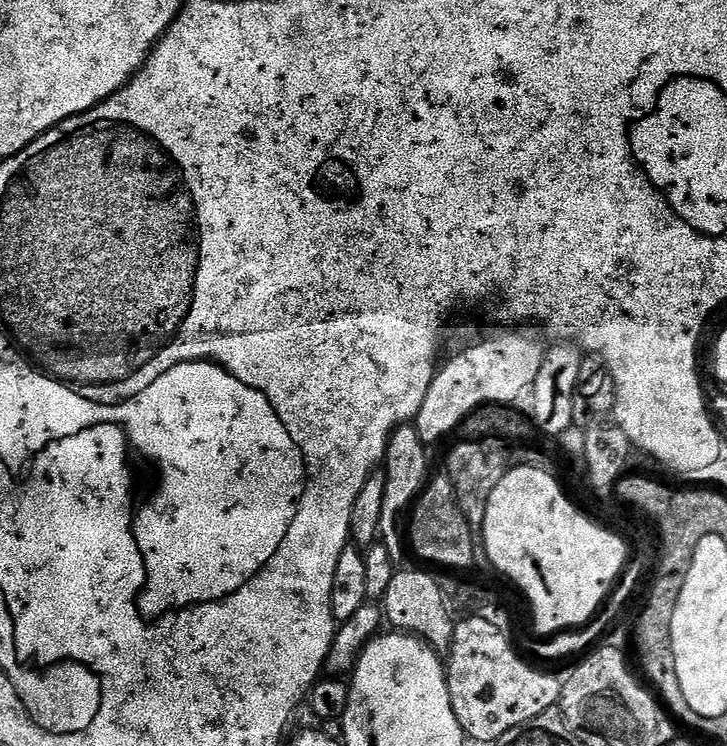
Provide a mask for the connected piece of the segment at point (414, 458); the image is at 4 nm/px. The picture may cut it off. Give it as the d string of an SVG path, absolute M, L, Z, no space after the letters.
M411 423L402 424L392 431L388 449L384 455L382 471L386 478L386 494L382 498L382 518L380 519L379 539L390 553L390 562L397 570L405 567L404 540L400 537L400 515L413 507L414 501L421 495L426 481L429 479L428 452L424 439Z

